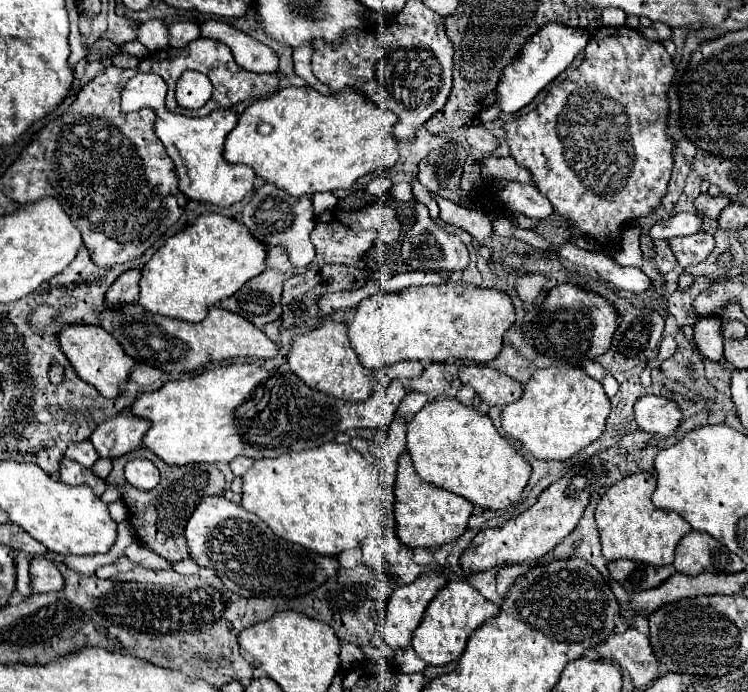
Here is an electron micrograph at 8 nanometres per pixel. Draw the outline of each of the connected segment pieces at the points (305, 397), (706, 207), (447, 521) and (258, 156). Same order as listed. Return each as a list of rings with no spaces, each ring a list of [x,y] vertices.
[[[229,364],[205,370],[203,374],[189,380],[169,382],[153,392],[143,392],[131,404],[129,412],[137,418],[151,422],[151,428],[143,436],[145,448],[149,448],[167,466],[187,466],[197,462],[231,462],[237,456],[247,456],[253,460],[277,458],[291,450],[323,446],[331,442],[339,432],[351,428],[387,428],[393,422],[395,410],[403,396],[405,390],[401,382],[393,380],[383,390],[373,392],[367,402],[347,404],[335,398],[327,398],[323,394],[315,394],[315,390],[307,390],[307,386],[303,386],[303,382],[299,382],[299,378],[295,378],[295,374],[287,370],[287,364],[273,372],[257,368],[255,364]]]
[[[699,194],[695,198],[695,210],[699,216],[709,216],[711,220],[717,220],[721,210],[729,204],[729,198],[725,194],[719,194],[717,198],[711,198],[709,194]]]
[[[403,452],[397,460],[397,480],[395,480],[393,494],[395,494],[395,508],[393,508],[395,532],[399,542],[411,550],[437,548],[437,546],[455,542],[467,530],[467,520],[473,512],[473,506],[465,498],[459,498],[457,494],[425,484],[415,474],[413,462],[407,452]]]
[[[289,86],[269,98],[253,102],[239,114],[237,126],[225,138],[223,158],[229,164],[245,164],[253,168],[261,180],[275,184],[295,198],[317,192],[335,192],[349,188],[357,178],[369,172],[391,168],[397,162],[397,142],[391,138],[395,122],[395,114],[371,106],[371,102],[367,102],[361,94],[355,94],[355,90],[323,96],[307,86]]]

